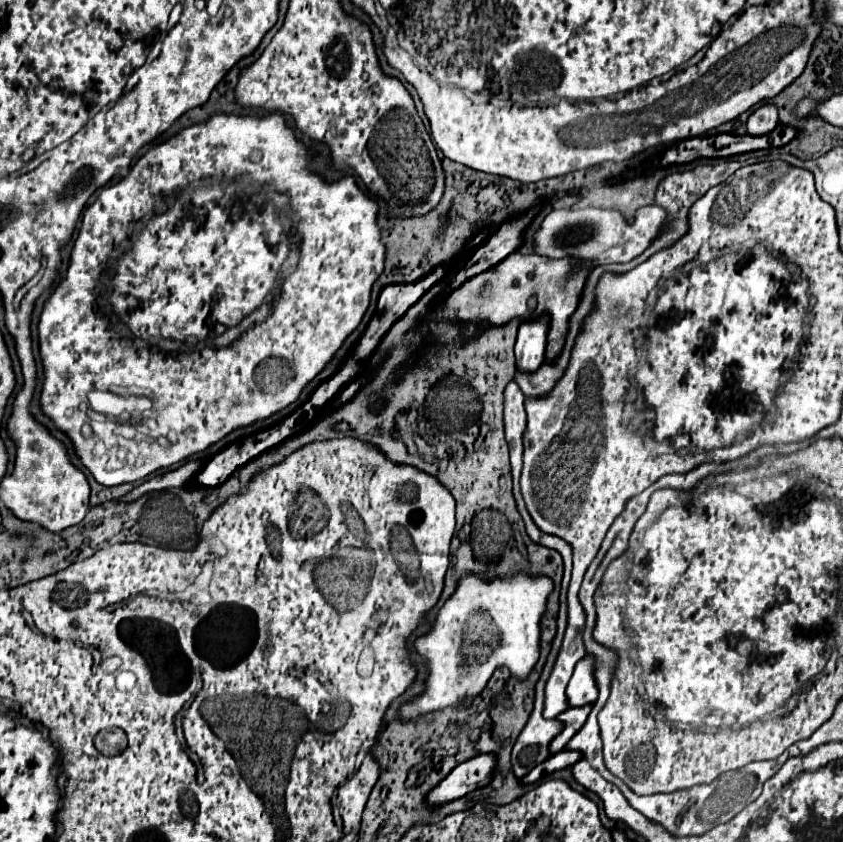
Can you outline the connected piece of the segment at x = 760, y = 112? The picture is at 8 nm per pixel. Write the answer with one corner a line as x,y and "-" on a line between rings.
763,105
751,113
747,121
749,135
767,135
777,127
777,109
773,105

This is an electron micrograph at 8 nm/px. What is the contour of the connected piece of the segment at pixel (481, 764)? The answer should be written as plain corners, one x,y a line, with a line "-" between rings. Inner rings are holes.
479,755
465,763
459,763
439,785
435,785
431,795
427,795
427,807
441,807
449,801
465,797
479,787
485,787
491,781
493,767
493,755

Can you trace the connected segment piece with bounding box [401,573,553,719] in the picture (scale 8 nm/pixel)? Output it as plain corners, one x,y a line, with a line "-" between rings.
525,573
507,577
507,583
499,581
499,579
489,583
475,575
463,577
457,591
453,593
453,597
449,601
445,601
445,605
441,607
437,619
431,625
429,635
423,635
415,641
417,655
429,663
427,691
421,697
413,699
411,703
403,705
401,717
415,719
419,715
439,711
449,705
461,705
461,707
471,705
471,699
483,691
483,687
487,685
493,671
503,665
507,665
507,669
511,671
513,677
525,679
539,659
539,621
541,621
541,615
545,613
547,597
551,591
553,591
553,581
549,577
529,577

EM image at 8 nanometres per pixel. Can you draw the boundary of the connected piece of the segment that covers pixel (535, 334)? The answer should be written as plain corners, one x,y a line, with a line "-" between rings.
539,317
535,321
527,321
519,325
519,335
515,343
515,359
517,369
523,373
535,373
543,363
545,343
547,343
547,329
549,317

